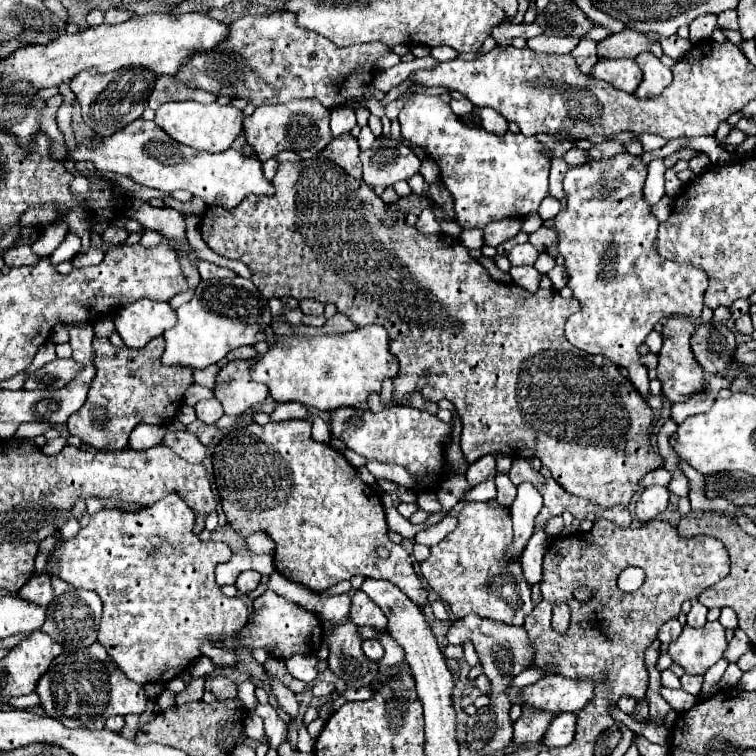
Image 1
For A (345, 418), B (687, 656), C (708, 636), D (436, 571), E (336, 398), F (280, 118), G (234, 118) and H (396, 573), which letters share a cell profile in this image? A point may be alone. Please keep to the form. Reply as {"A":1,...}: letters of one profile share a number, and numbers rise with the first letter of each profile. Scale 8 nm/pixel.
{"A":1,"B":2,"C":2,"D":3,"E":4,"F":5,"G":6,"H":7}

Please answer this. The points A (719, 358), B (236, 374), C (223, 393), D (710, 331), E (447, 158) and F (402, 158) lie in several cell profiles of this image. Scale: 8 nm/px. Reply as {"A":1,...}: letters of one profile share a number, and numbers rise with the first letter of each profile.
{"A":1,"B":2,"C":2,"D":1,"E":3,"F":4}

